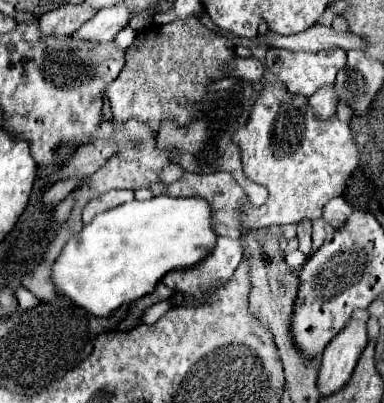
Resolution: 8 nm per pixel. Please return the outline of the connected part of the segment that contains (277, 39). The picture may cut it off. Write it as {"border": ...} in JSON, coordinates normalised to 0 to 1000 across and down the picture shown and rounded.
{"border":[[[820,62],[789,82],[732,92],[721,82],[695,82],[695,97],[672,89],[672,109],[708,119],[737,119],[758,127],[841,127],[841,122],[951,122],[956,102],[951,92],[914,82],[914,77],[872,77],[867,67],[846,62]]]}

